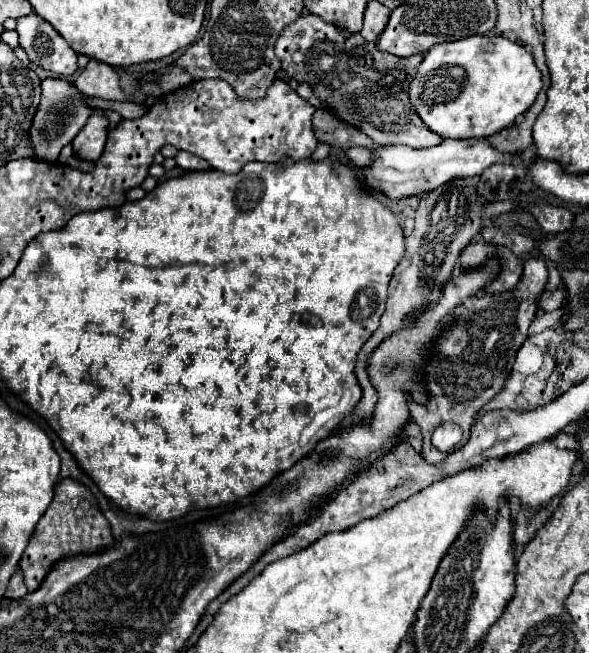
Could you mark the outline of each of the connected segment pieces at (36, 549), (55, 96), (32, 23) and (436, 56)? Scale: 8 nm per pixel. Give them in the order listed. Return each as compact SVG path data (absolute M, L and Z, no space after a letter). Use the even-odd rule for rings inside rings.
M73 478L59 480L55 486L53 502L49 504L49 510L39 520L39 524L23 552L23 558L21 558L21 570L25 574L27 590L29 592L37 590L37 586L43 582L43 578L47 576L57 560L75 556L75 554L83 554L83 552L101 550L101 548L109 546L113 540L115 538L111 534L111 526L109 526L107 518L101 514L93 492Z
M45 78L45 80L47 82L41 84L43 96L41 96L41 104L39 104L37 112L35 112L31 130L29 130L29 140L31 140L31 146L35 148L35 156L33 158L45 160L45 162L55 162L57 156L59 156L59 152L61 152L61 148L65 144L69 144L79 134L79 130L87 124L89 116L97 108L89 106L87 96L81 94L75 88L73 82L69 82L65 78ZM49 106L53 106L53 110L49 110Z
M37 12L17 20L17 34L21 48L33 64L65 78L77 70L77 54L73 48Z
M477 34L447 44L437 44L425 52L417 76L409 86L409 98L421 120L443 138L489 138L511 126L517 116L531 108L541 90L541 72L533 62L533 54L519 42L501 38L499 34Z

